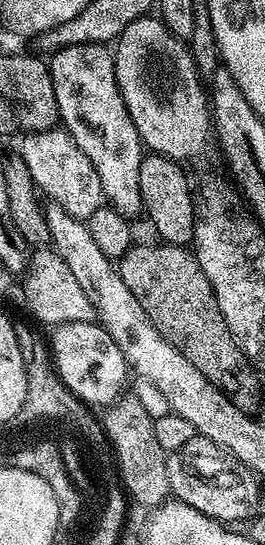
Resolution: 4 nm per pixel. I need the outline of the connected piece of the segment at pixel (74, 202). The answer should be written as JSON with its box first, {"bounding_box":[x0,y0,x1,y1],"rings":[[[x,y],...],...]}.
{"bounding_box":[18,126,105,222],"rings":[[[56,126],[44,132],[28,132],[22,137],[23,145],[20,146],[18,155],[29,170],[32,182],[40,193],[45,192],[52,203],[55,203],[73,218],[86,222],[93,214],[93,210],[104,207],[105,201],[101,190],[101,178],[97,178],[97,170],[93,170],[93,162],[85,158],[85,153],[77,142],[62,127]]]}

